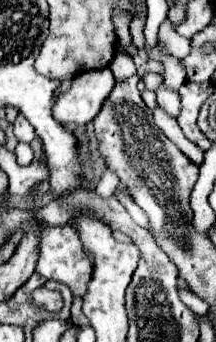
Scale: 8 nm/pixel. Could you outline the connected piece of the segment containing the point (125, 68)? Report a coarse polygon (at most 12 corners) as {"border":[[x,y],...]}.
{"border":[[115,54],[109,64],[116,81],[136,74],[133,60]]}

